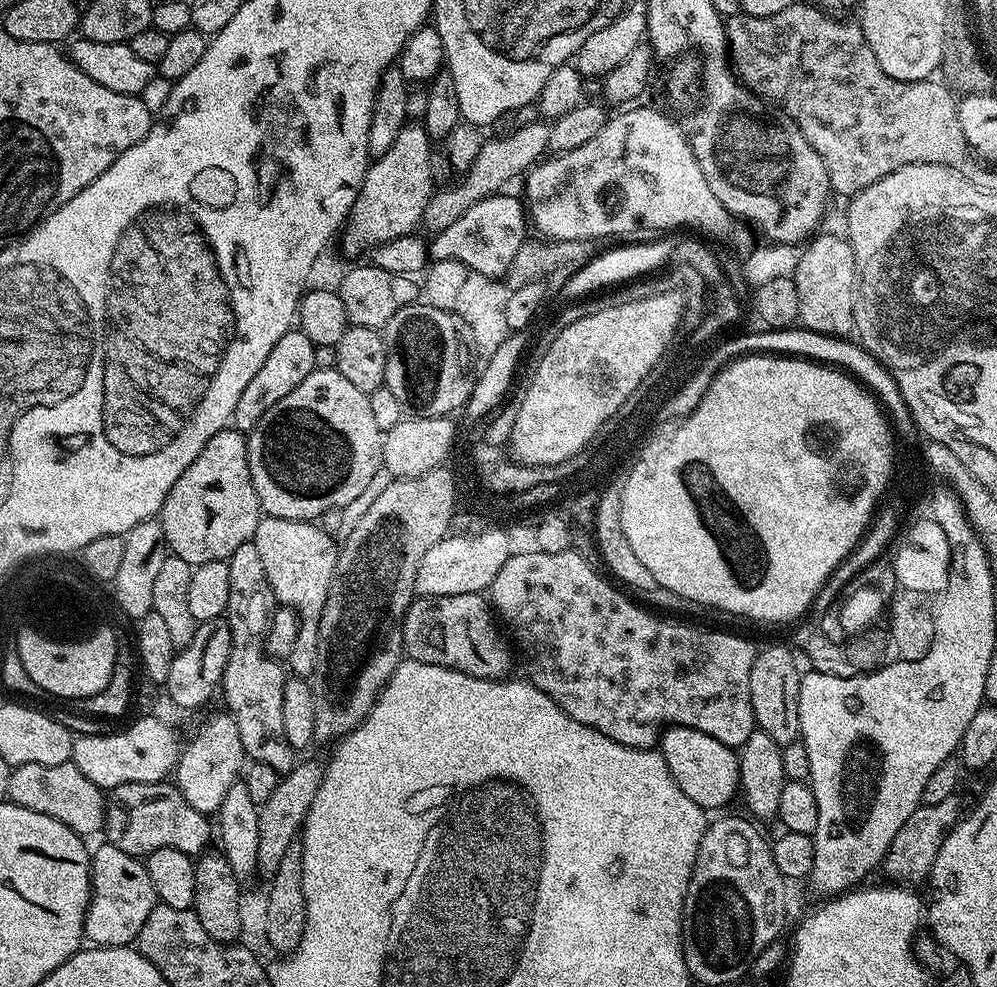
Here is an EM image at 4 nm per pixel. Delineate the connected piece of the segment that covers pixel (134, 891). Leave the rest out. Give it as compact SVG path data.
M101 844L101 848L97 852L95 849L90 856L92 896L88 900L84 934L93 945L101 948L123 948L131 945L142 926L146 926L150 910L158 903L156 891L143 859L126 854L126 850L118 850L113 844Z

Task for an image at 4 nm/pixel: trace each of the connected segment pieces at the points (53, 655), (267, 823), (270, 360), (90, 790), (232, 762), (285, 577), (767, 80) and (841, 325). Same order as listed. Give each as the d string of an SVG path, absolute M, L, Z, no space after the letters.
M115 627L96 636L88 644L80 644L80 648L60 648L57 644L48 644L40 640L40 636L32 636L32 632L24 635L20 640L20 648L15 652L20 657L22 664L27 667L27 673L39 686L41 693L49 692L52 696L61 696L64 700L79 702L87 696L98 694L110 682L112 672L116 669L118 657L116 657Z
M301 759L291 772L283 773L280 785L266 798L264 804L259 805L260 810L260 837L258 838L258 858L256 863L259 871L272 874L278 870L282 854L296 837L301 835L304 820L308 816L310 806L318 794L318 786L322 786L325 765L316 760Z
M299 330L282 334L282 338L278 338L278 342L274 342L274 350L270 350L270 354L267 356L266 362L262 362L258 374L254 374L254 378L250 378L246 390L242 390L242 394L238 398L238 406L232 415L232 424L237 432L251 433L252 429L256 427L256 423L262 418L262 414L266 414L266 410L270 410L270 406L278 406L278 402L282 402L282 398L286 398L286 394L290 394L290 390L302 386L302 382L306 382L308 375L317 371L316 348L317 344L310 342L310 338L306 338L306 334Z
M71 762L58 766L38 766L37 764L20 764L13 767L10 774L7 799L26 810L46 814L74 830L81 838L89 838L99 833L104 826L105 793L78 766Z
M231 714L223 715L210 717L208 725L189 744L187 741L186 747L180 753L180 760L176 764L174 773L174 783L186 798L186 802L190 802L194 810L205 814L219 813L222 798L226 798L230 786L237 783L246 764L238 726Z
M264 514L261 515L254 537L258 555L262 557L262 567L266 569L266 578L270 582L270 590L276 595L277 605L292 609L300 621L298 638L294 638L294 646L286 658L287 667L291 671L293 668L296 671L293 673L300 678L316 675L320 615L332 580L336 577L337 541L318 525L316 522L287 520Z
M794 2L790 6L786 6L786 10L782 10L773 16L741 14L731 17L726 24L730 60L734 65L737 77L749 89L752 89L757 97L763 98L765 96L768 100L777 100L788 111L785 113L796 121L796 125L802 130L806 142L810 142L810 146L814 146L814 150L822 158L822 162L828 171L831 191L833 193L841 192L844 198L851 198L866 186L886 178L886 174L911 164L945 164L946 167L955 169L964 166L960 164L967 162L968 156L970 157L970 149L968 138L963 136L962 126L959 124L958 100L953 89L947 83L936 78L919 80L918 82L902 82L898 78L890 78L890 74L886 74L886 70L882 70L882 66L878 66L878 58L874 58L874 50L870 50L859 23L855 19L835 20L832 16L835 15L831 11L818 8L815 3L800 4L800 2Z
M817 235L807 241L804 253L796 264L794 279L798 290L799 323L805 328L827 336L848 338L853 335L858 299L858 281L854 250L843 235Z

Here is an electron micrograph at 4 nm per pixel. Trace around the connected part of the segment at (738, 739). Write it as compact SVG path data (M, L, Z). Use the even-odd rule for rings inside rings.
M535 550L519 552L509 556L507 562L502 566L502 570L498 570L490 589L490 603L498 613L499 619L503 623L504 620L508 623L509 630L516 635L516 640L520 643L525 658L528 659L527 679L535 688L545 692L563 712L570 714L570 718L574 718L574 722L582 722L582 726L590 726L622 746L650 749L657 747L665 726L702 730L702 734L710 734L710 738L718 738L718 742L722 742L733 750L742 747L750 738L750 734L757 731L754 710L750 706L750 670L754 666L754 658L758 651L757 645L752 645L746 637L735 636L732 632L707 632L704 628L691 628L688 624L675 624L672 620L651 616L647 612L647 610L649 611L647 607L644 609L639 608L636 604L631 604L623 596L625 593L619 587L611 588L576 553L576 550L569 550L562 554L546 554Z

